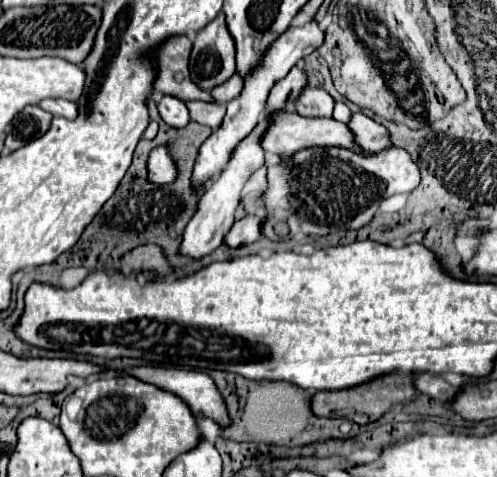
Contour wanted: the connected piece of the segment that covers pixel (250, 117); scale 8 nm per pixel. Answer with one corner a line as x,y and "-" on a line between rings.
310,20
306,22
304,26
290,26
282,36
278,36
274,40
274,44
268,48
268,52
264,54
258,70
254,70
254,74
248,74
246,80
244,80
244,90
238,98
234,98
234,102
228,102
228,112
226,112
226,118
222,122
222,126
202,144
200,148
200,154
198,154
198,162
196,162
196,168
194,168
194,186
200,186
202,182
206,180
214,180
222,168
226,166
234,146
246,136
252,132
252,128
256,126
258,118
260,118
260,112
264,110
264,104
266,104
266,94
270,92
270,86
280,80
284,74
288,74
288,70
292,66
296,66
304,56
312,54
322,42
324,42
324,30
320,28
320,24
316,20

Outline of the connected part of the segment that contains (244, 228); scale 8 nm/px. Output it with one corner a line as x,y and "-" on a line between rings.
246,216
238,222
234,222
230,234
224,238
224,242
232,248
236,246
244,246
244,244
252,244
260,238
262,234
262,226
264,226
264,218
260,216

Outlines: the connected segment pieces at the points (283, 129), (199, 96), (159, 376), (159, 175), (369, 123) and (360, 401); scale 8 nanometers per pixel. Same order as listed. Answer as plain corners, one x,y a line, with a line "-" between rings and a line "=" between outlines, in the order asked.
286,112
286,114
274,116
274,126
270,126
270,130
266,132
264,146
266,146
266,152
272,152
280,158
292,158
296,152
306,150
306,148
332,148
332,146
334,148
346,148
346,150
352,150
352,152
362,154
362,156
368,154
356,142
354,132
346,124
342,124
334,118
302,118
296,112
=
170,36
166,42
162,42
152,54
154,64
158,68
152,88
160,94
170,94
184,102
188,100
212,102
208,92
198,90
198,86
190,82
190,72
188,72
190,50
192,42
188,36
=
138,366
126,370
132,376
138,376
144,382
150,382
162,390
168,390
180,396
192,412
202,412
204,416
212,418
216,424
226,426
230,418
226,414
226,406
222,396
218,394
212,378
198,370
180,370
180,368
152,368
152,366
=
158,146
152,150
150,160
148,160
148,170
150,170
150,180
158,184
168,184
176,176
176,166
174,160
170,158
168,150
164,146
=
352,114
352,120
348,124
352,130
358,134
358,142
366,146
370,152
380,152
392,148
392,138
390,132
376,120
364,116
364,114
=
394,372
394,374
384,374
378,378
372,378
364,384
346,388
346,390
324,390
324,392
314,392
312,396
312,412
316,416
336,416
336,418
346,418
354,420
358,424
368,424
376,418
380,418
384,412
390,410
392,404
408,400
414,394
414,386
410,380
410,374
406,372

